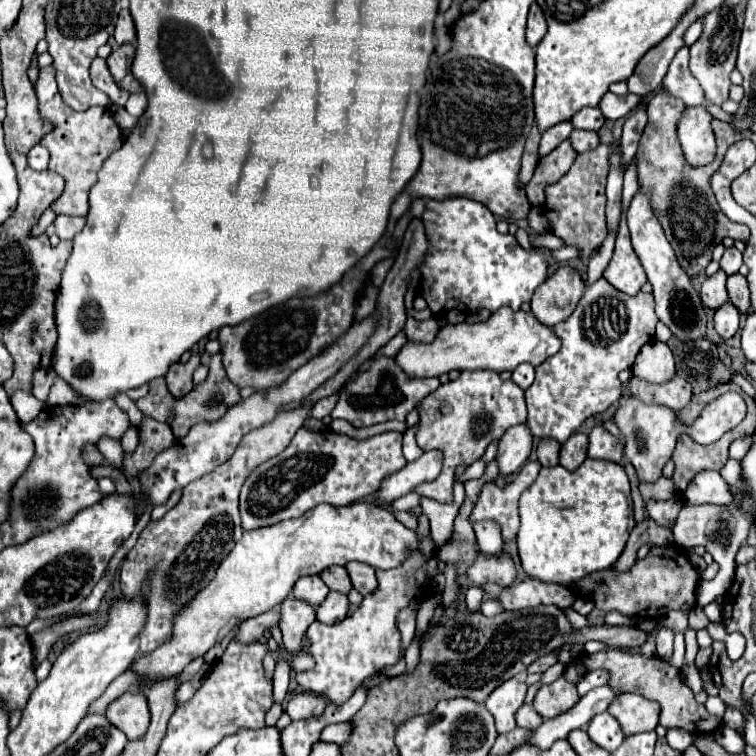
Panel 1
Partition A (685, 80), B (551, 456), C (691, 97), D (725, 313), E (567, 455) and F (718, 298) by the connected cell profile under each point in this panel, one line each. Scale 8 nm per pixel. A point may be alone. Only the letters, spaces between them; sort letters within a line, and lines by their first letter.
A C
B
D
E
F

